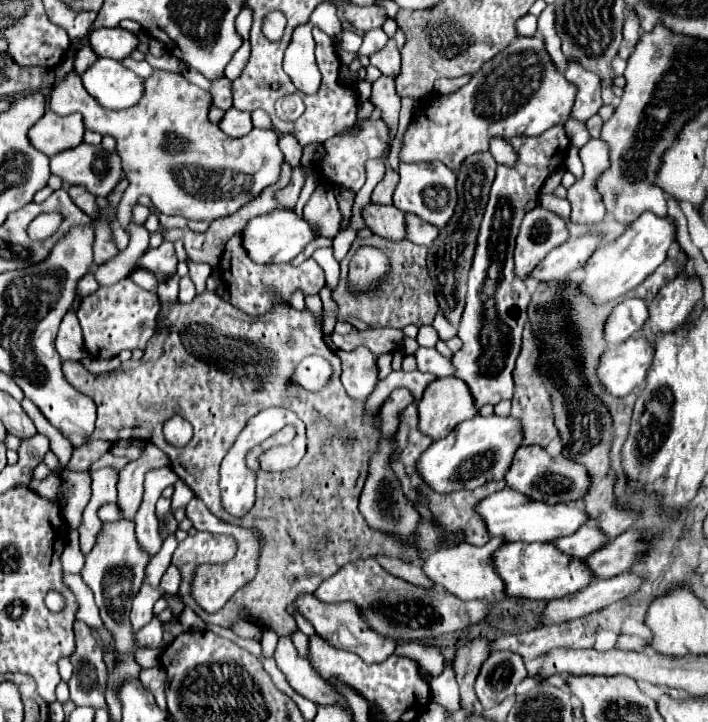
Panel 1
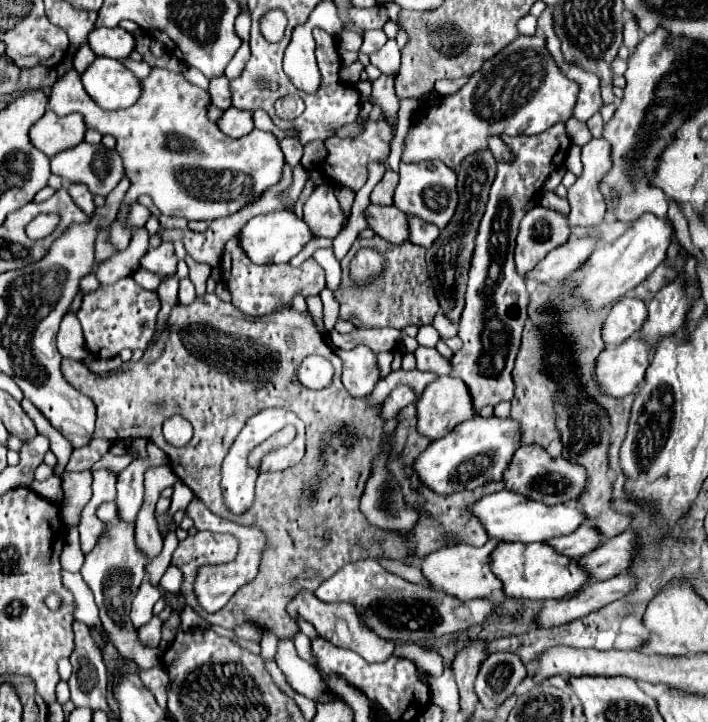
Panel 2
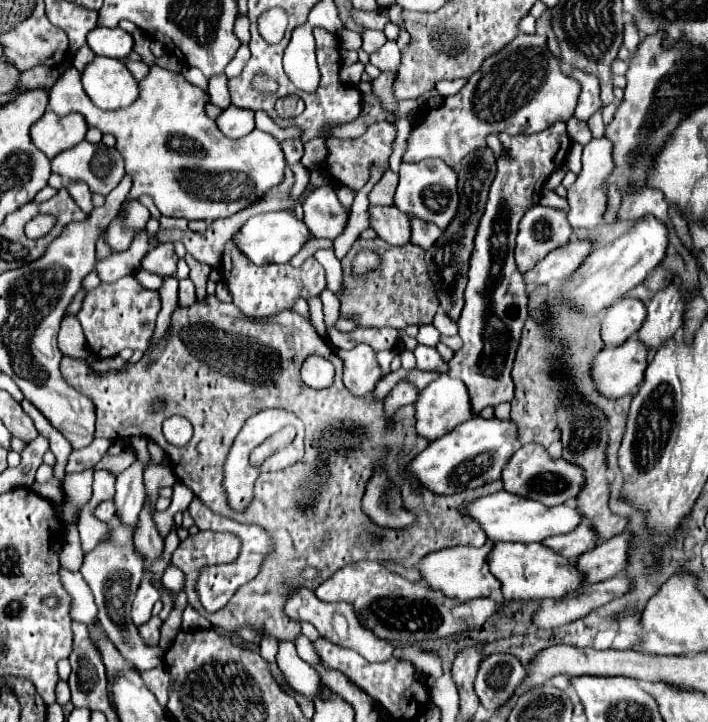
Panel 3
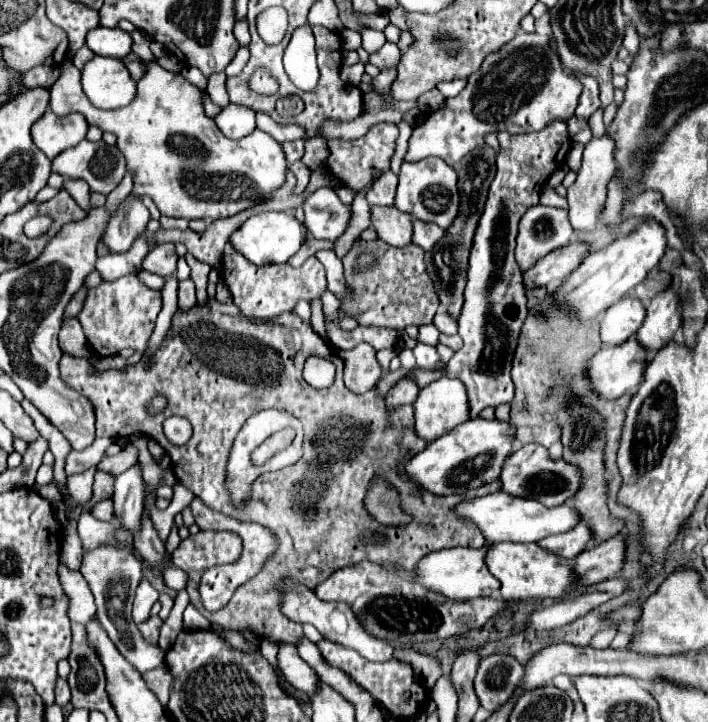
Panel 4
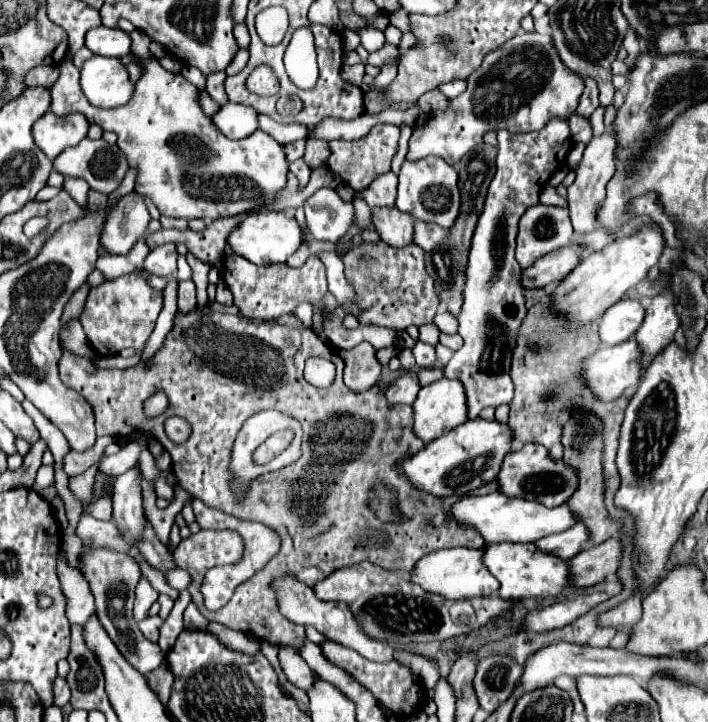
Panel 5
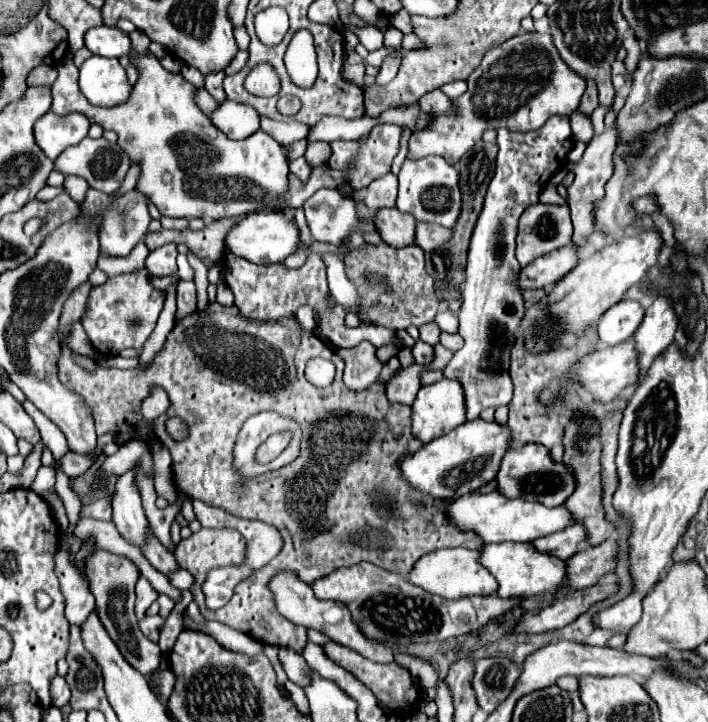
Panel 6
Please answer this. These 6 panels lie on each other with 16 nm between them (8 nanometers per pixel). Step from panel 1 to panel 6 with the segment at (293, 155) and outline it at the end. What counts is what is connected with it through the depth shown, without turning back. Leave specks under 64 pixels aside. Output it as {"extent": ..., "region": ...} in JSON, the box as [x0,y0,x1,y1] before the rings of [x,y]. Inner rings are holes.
{"extent":[287,139,308,162],"region":[[[302,139],[293,143],[291,147],[290,145],[287,146],[288,161],[291,162],[292,160],[295,160],[296,158],[304,155],[307,148],[307,143],[308,143],[307,139]]]}

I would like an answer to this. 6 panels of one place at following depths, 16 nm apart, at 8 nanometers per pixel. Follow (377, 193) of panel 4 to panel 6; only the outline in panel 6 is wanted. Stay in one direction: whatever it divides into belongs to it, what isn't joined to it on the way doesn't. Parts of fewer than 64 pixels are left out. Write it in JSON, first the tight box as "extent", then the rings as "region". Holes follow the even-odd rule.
{"extent":[352,172,398,212],"region":[[[390,172],[382,176],[380,180],[374,180],[368,188],[354,190],[352,198],[368,206],[370,212],[376,212],[376,208],[394,208],[396,192],[398,192],[398,178]]]}

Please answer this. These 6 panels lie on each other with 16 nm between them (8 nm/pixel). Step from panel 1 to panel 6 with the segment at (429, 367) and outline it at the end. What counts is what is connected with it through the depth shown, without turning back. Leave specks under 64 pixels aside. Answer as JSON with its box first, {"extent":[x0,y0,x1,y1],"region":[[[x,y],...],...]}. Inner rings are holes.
{"extent":[412,340,434,364],"region":[[[416,340],[416,344],[412,346],[412,354],[416,358],[418,364],[430,364],[434,360],[434,350],[430,344],[422,342],[422,340]]]}

